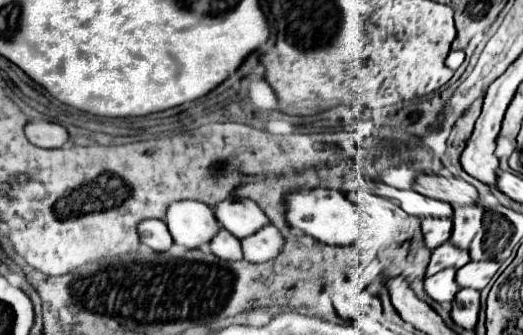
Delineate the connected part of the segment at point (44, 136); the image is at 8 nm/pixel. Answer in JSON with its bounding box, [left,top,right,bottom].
[26,121,70,149]

